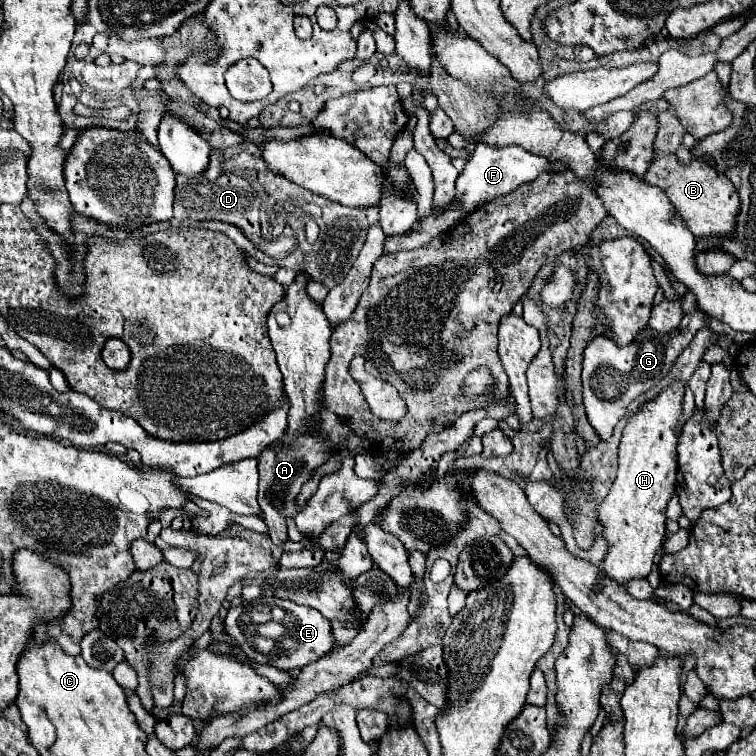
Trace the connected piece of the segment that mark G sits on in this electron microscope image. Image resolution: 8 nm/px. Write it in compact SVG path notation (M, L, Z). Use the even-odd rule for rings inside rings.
M696 308L686 314L678 330L658 334L652 328L640 330L626 346L618 346L604 336L596 336L584 350L582 362L582 394L586 416L600 438L610 438L618 420L626 414L626 406L642 392L654 388L672 368L676 356L690 344L694 334L706 326L708 314Z

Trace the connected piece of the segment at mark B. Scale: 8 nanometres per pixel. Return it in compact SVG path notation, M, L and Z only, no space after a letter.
M656 154L652 166L644 174L644 182L666 192L670 204L676 210L676 216L680 216L680 220L696 238L710 234L724 236L724 232L732 230L732 220L736 220L736 212L740 208L736 188L714 168L700 164L698 160L692 160L690 166L680 166L674 154Z

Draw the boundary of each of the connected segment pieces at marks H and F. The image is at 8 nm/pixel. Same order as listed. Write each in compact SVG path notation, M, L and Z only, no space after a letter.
M680 380L672 382L668 390L662 390L656 398L648 400L640 406L640 410L630 416L624 436L620 440L620 456L618 456L618 474L614 480L612 490L604 498L604 502L598 508L598 520L606 526L604 538L610 542L608 556L604 558L602 572L616 580L618 584L624 584L630 578L646 578L652 570L652 558L660 550L664 536L666 536L666 506L670 498L674 496L676 486L676 446L678 446L678 434L676 426L682 416L682 402L684 402L684 384Z
M478 144L474 154L470 156L466 170L458 176L456 182L456 196L454 200L446 206L446 210L454 204L460 206L462 216L470 216L476 208L492 202L498 196L506 196L514 192L520 184L536 180L542 172L550 170L550 160L542 154L534 154L522 146L504 146L504 148L494 148L488 144Z

